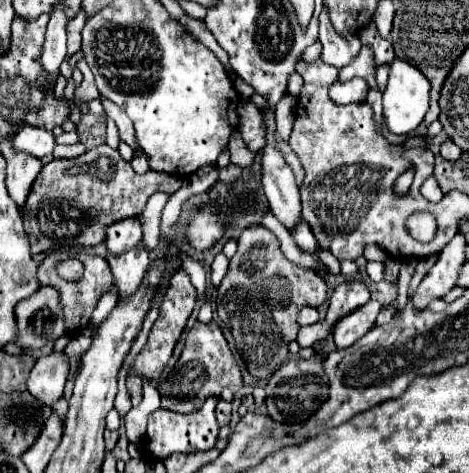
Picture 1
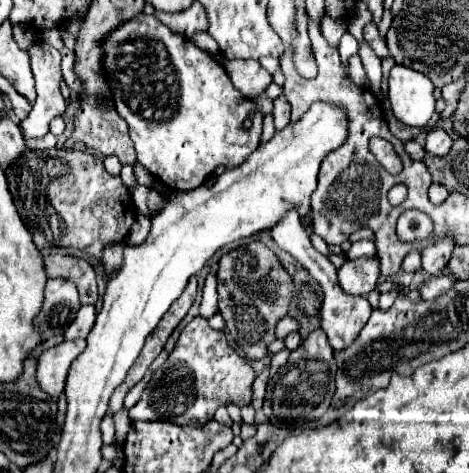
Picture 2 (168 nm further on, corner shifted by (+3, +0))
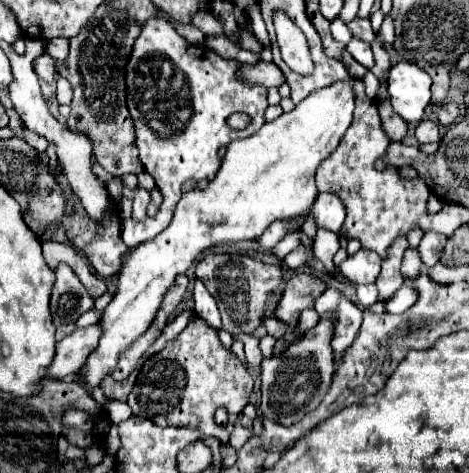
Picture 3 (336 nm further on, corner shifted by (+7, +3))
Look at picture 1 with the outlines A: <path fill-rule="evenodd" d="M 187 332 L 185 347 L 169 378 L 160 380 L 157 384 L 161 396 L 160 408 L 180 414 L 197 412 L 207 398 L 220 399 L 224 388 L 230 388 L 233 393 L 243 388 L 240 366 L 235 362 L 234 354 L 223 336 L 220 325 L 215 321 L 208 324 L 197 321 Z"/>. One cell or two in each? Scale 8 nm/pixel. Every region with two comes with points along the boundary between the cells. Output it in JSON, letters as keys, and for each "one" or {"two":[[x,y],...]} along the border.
{"A":"one"}

